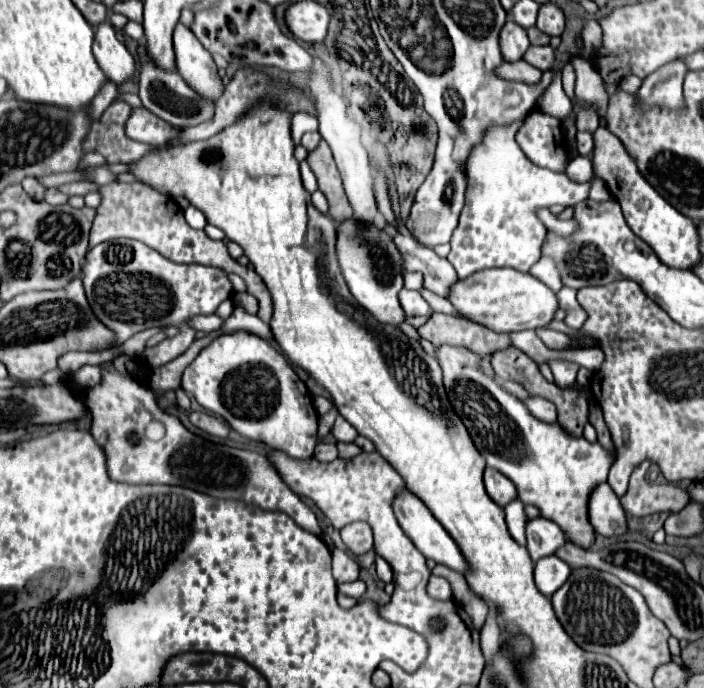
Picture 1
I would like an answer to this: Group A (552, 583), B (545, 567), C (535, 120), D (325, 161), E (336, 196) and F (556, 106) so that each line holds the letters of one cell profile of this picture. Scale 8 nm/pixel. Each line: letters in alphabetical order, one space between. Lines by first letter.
A B
C
D E
F

